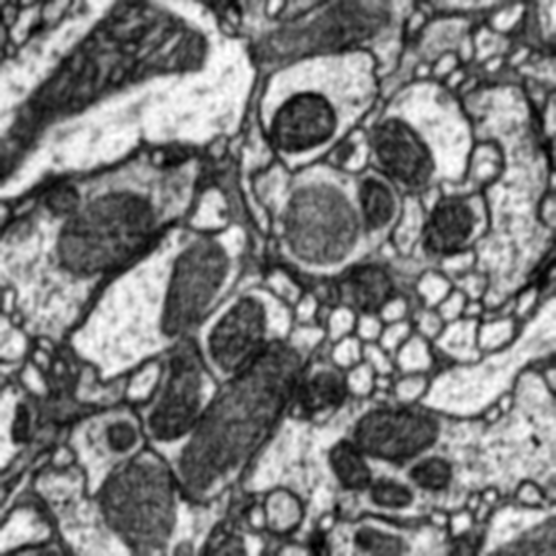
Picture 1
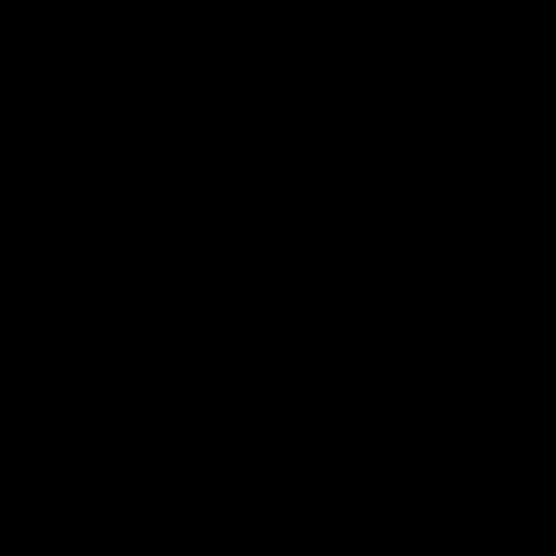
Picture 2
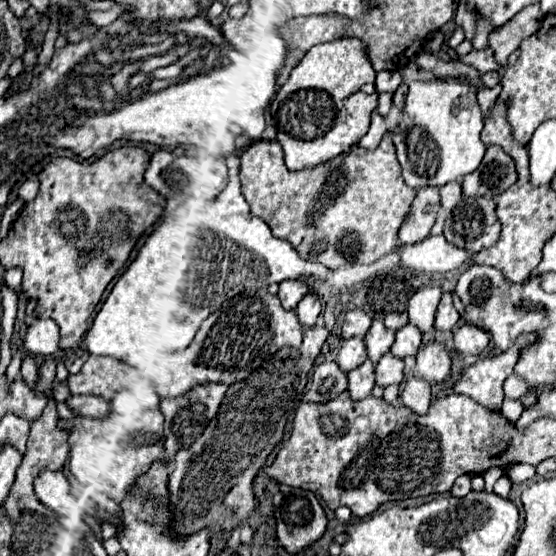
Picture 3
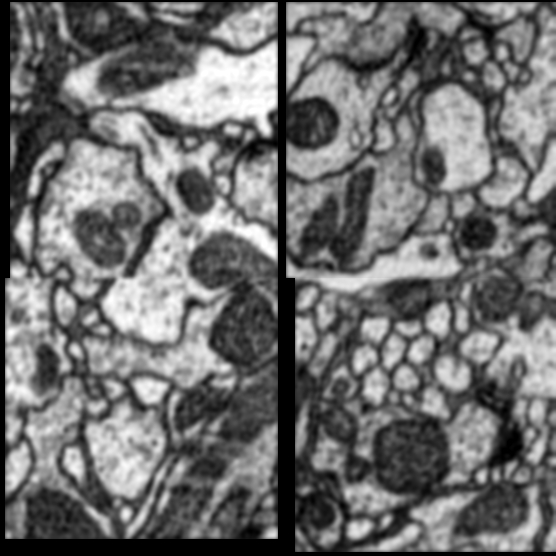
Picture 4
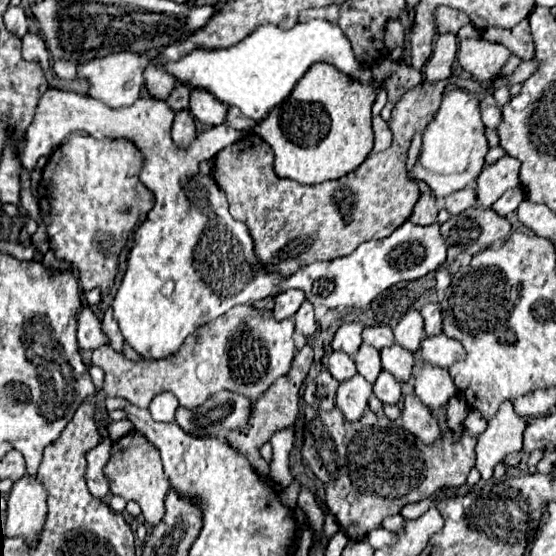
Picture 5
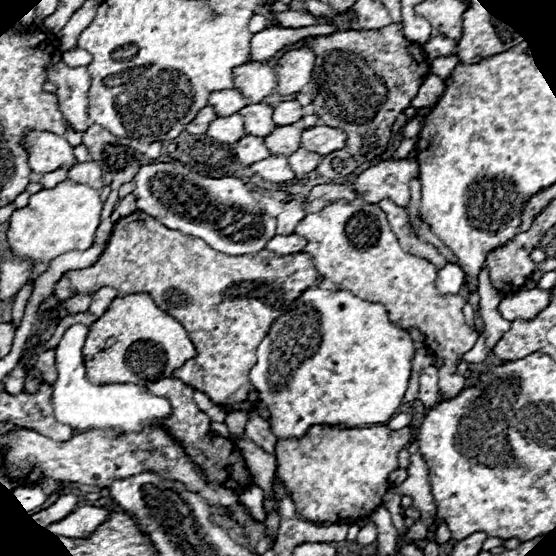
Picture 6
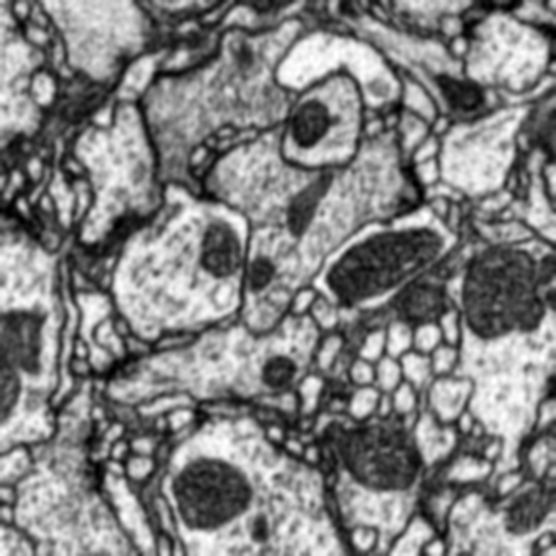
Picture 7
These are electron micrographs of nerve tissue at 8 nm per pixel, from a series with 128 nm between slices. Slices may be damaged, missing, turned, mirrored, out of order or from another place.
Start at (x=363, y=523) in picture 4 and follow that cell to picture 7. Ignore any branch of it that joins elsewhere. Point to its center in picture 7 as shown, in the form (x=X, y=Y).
(x=436, y=550)

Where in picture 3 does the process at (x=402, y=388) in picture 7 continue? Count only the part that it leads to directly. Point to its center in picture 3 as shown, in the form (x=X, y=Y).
(x=390, y=371)

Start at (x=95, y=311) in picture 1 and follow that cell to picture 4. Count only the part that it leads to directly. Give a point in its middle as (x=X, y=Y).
(x=204, y=260)

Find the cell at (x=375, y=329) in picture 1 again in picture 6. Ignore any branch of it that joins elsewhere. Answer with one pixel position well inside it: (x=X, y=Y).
(x=281, y=141)

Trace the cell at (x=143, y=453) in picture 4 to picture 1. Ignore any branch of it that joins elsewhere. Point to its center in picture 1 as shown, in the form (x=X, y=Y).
(x=102, y=441)

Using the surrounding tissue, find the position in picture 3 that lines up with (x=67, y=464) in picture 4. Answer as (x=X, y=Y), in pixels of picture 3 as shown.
(x=60, y=489)

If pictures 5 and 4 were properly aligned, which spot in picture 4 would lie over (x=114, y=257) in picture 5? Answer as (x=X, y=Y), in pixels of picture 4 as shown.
(x=115, y=259)

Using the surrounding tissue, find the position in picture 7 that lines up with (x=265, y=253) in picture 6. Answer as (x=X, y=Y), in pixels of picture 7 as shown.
(x=305, y=279)

